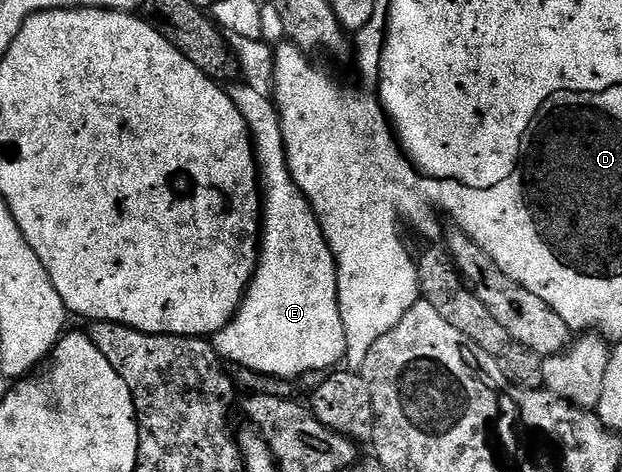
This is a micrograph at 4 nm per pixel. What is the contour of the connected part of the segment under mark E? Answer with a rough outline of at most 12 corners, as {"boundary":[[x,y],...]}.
{"boundary":[[227,92],[265,232],[226,364],[296,380],[347,349],[337,262],[291,177],[276,102]]}

